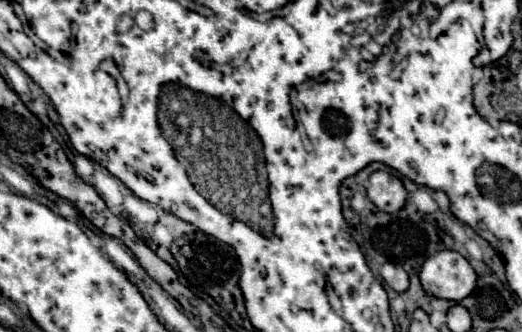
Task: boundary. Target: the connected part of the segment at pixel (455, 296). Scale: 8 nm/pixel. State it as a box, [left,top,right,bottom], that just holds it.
[420,249,476,303]

